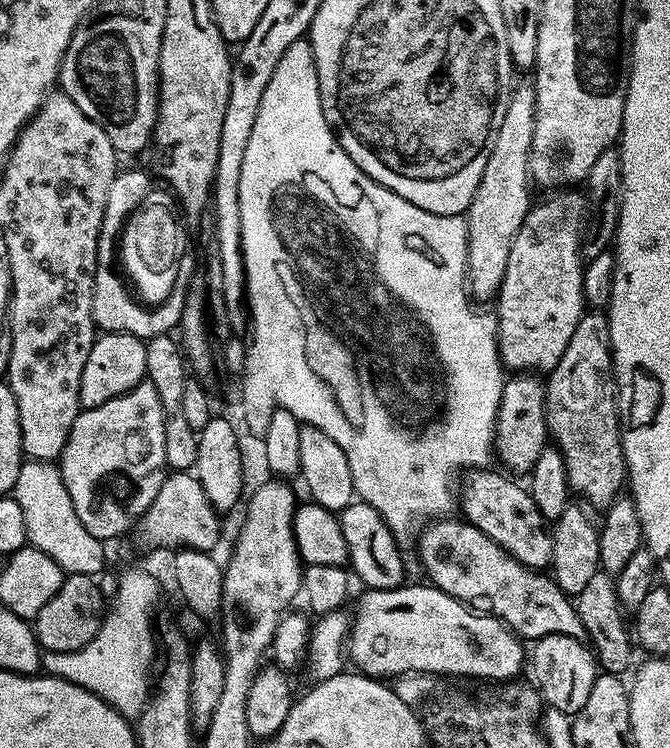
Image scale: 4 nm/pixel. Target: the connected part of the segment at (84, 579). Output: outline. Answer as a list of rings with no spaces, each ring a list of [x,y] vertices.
[[[65,575],[58,594],[54,594],[54,598],[50,598],[50,602],[46,602],[42,610],[38,610],[34,631],[36,641],[44,652],[82,650],[82,646],[86,646],[86,642],[90,642],[90,638],[98,634],[106,615],[106,596],[104,600],[104,592],[96,582],[98,582],[96,576]]]

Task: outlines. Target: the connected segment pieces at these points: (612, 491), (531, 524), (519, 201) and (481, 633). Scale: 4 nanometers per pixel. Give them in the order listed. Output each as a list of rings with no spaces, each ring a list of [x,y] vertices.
[[[585,311],[574,330],[574,338],[570,338],[570,346],[566,346],[566,354],[547,373],[544,385],[548,434],[566,462],[569,489],[575,495],[577,492],[581,501],[599,510],[608,509],[626,488],[609,334],[608,318],[603,311]]]
[[[476,466],[465,471],[464,485],[458,488],[458,508],[467,520],[486,538],[498,542],[518,562],[527,568],[544,570],[552,562],[552,533],[549,521],[544,519],[542,510],[534,504],[534,498],[527,487],[515,484],[511,475],[503,471],[491,472],[491,467]]]
[[[517,83],[512,89],[512,101],[506,106],[506,118],[502,118],[498,138],[494,138],[490,158],[486,158],[486,170],[482,170],[478,190],[474,190],[474,198],[466,213],[468,283],[471,295],[477,301],[484,300],[487,296],[495,297],[499,293],[506,274],[506,262],[510,262],[510,246],[530,207],[528,159],[534,138],[535,117],[535,87],[531,83]]]
[[[405,583],[399,588],[368,588],[365,596],[356,604],[356,612],[352,616],[352,629],[348,632],[348,643],[346,645],[346,656],[349,661],[352,660],[357,669],[363,675],[373,678],[394,678],[398,674],[406,674],[407,672],[430,672],[437,678],[443,676],[473,676],[476,680],[508,680],[510,682],[514,676],[526,668],[526,647],[525,641],[517,636],[508,625],[503,624],[497,616],[490,616],[483,612],[477,612],[463,604],[461,600],[456,600],[450,594],[446,594],[442,589],[433,586],[431,583],[424,584]]]

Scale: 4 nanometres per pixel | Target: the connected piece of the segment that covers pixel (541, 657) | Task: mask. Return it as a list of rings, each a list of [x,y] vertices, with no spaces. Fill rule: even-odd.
[[[552,634],[535,641],[533,652],[530,652],[530,672],[534,674],[535,685],[539,690],[543,701],[551,708],[562,710],[568,715],[575,715],[580,712],[582,706],[590,696],[590,689],[598,675],[598,665],[595,653],[581,640],[572,636],[562,634]]]

